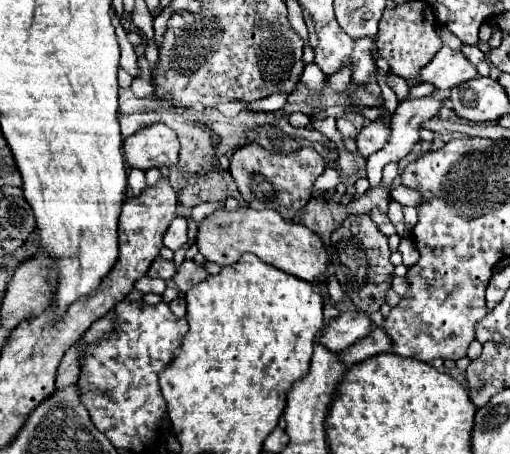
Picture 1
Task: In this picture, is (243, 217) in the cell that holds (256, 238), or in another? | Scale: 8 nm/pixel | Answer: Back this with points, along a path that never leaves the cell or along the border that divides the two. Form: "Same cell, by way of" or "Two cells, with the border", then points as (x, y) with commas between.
Same cell, by way of (243, 230)

